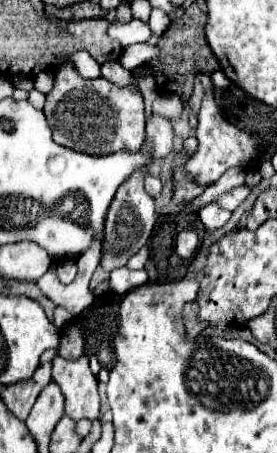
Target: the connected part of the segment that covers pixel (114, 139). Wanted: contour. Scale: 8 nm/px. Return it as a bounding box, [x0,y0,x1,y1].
[45,64,145,156]

